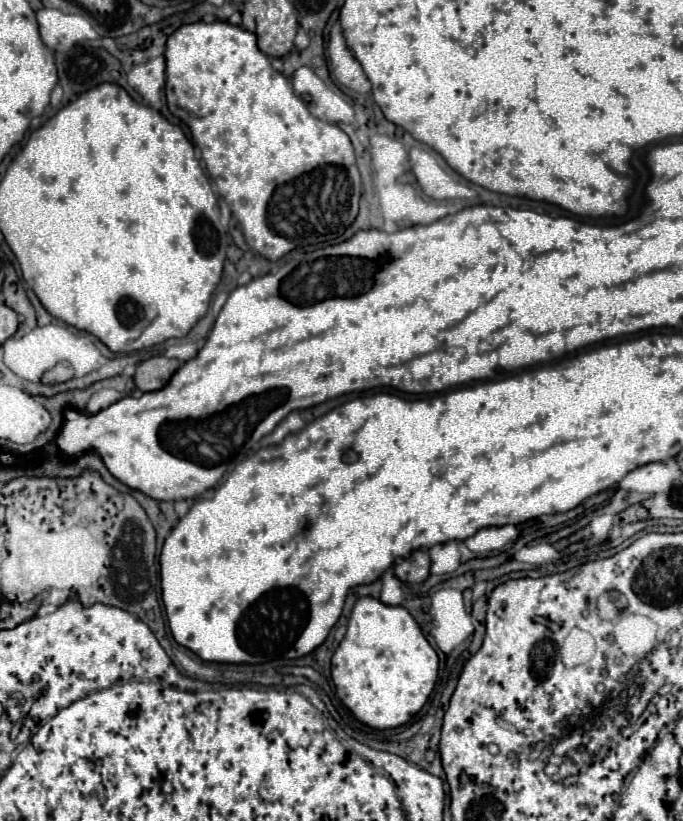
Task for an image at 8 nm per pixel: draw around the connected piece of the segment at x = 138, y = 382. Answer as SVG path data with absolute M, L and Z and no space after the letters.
M153 356L137 366L135 372L135 386L141 392L151 392L163 388L171 374L179 368L179 360L175 358L165 358L165 356Z

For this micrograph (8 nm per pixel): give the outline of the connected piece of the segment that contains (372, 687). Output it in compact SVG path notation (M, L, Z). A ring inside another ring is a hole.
M363 596L355 602L347 634L333 654L331 676L337 696L355 718L385 730L409 722L423 708L437 682L437 668L437 652L403 606L385 606Z

